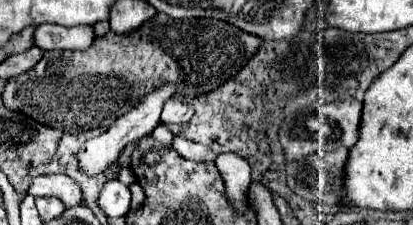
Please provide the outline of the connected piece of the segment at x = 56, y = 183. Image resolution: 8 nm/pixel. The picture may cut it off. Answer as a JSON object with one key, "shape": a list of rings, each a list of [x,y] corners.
{"shape":[[[41,175],[35,177],[29,185],[29,195],[33,197],[57,197],[65,207],[83,205],[83,191],[77,181],[67,175]]]}

